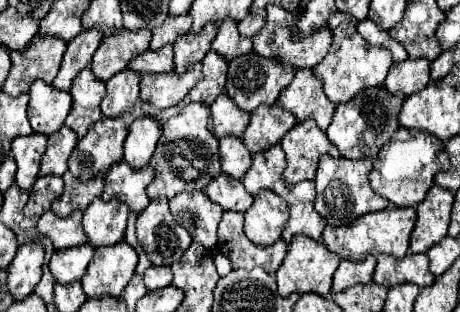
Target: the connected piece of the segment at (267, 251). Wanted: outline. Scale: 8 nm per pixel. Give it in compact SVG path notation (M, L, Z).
M223 212L223 220L219 224L219 250L231 260L235 270L253 270L255 266L261 266L273 276L287 254L287 244L279 240L271 246L257 246L249 242L243 232L243 214Z

